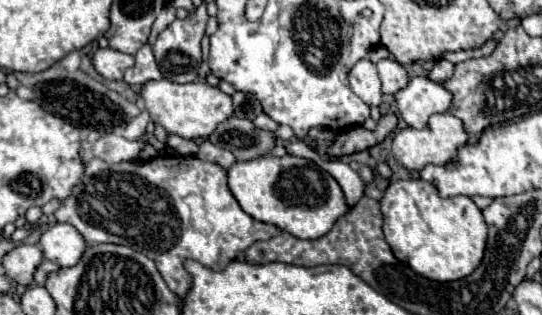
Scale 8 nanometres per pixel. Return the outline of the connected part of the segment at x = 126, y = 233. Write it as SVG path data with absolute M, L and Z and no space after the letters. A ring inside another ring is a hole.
M158 156L148 162L120 164L92 158L86 164L82 184L62 200L54 218L78 228L88 244L112 242L150 256L178 298L184 298L192 288L192 276L184 268L186 258L220 272L228 262L240 260L250 244L280 234L278 226L258 222L240 208L228 190L224 168L194 156ZM192 196L202 198L200 214L204 218L200 222L196 222L192 206L186 202Z

